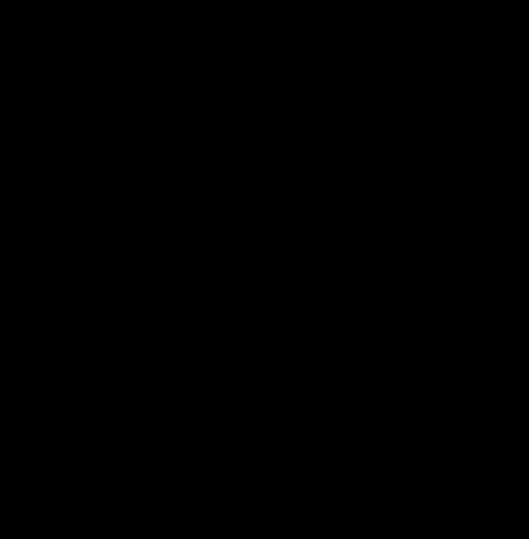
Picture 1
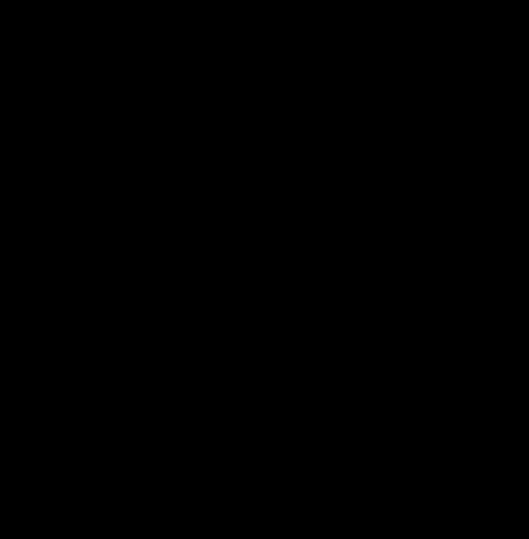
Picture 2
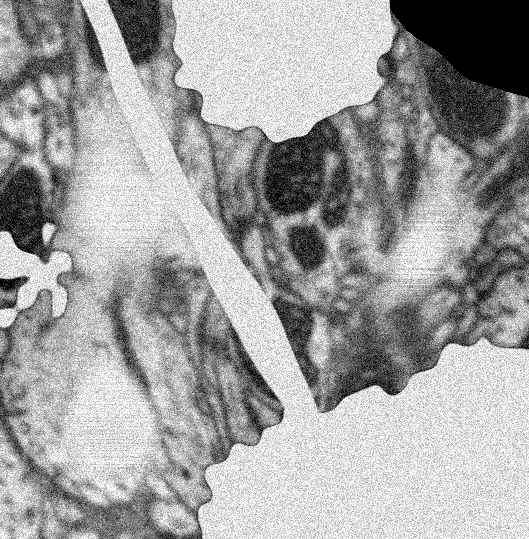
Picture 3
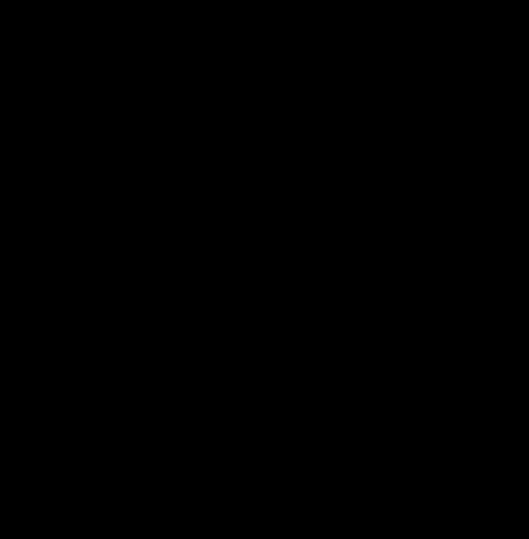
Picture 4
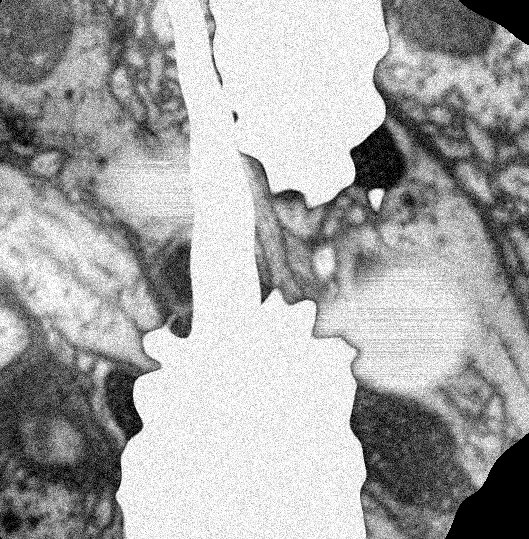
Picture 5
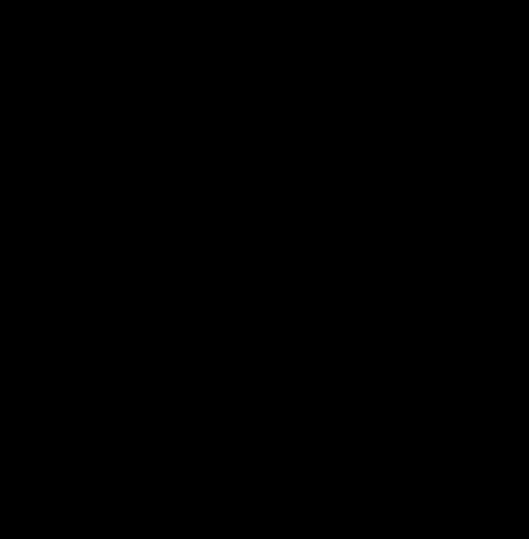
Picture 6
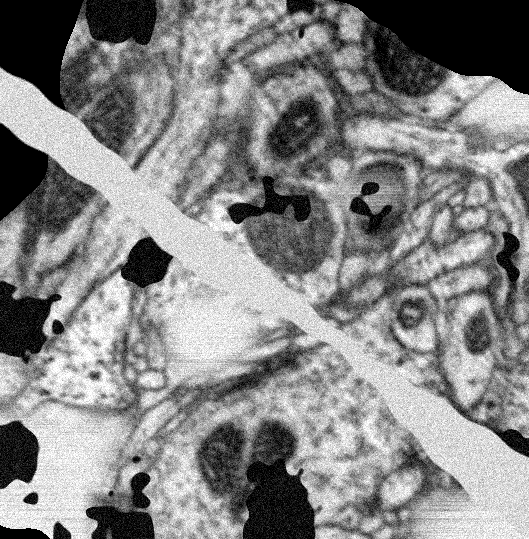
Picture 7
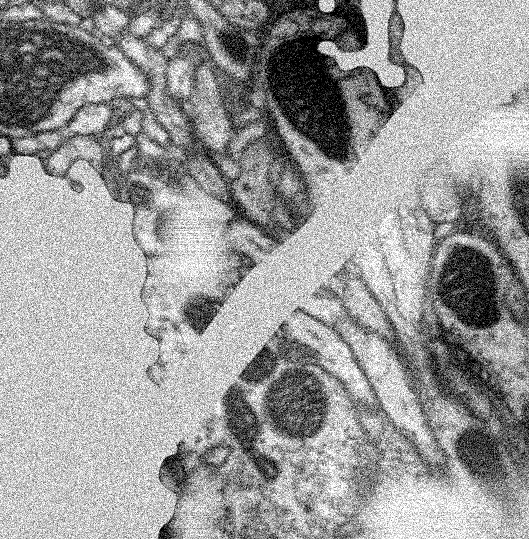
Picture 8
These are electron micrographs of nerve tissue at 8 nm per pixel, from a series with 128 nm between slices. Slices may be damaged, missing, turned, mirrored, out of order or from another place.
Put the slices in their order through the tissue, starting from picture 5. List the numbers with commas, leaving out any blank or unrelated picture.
5, 3, 8, 7

